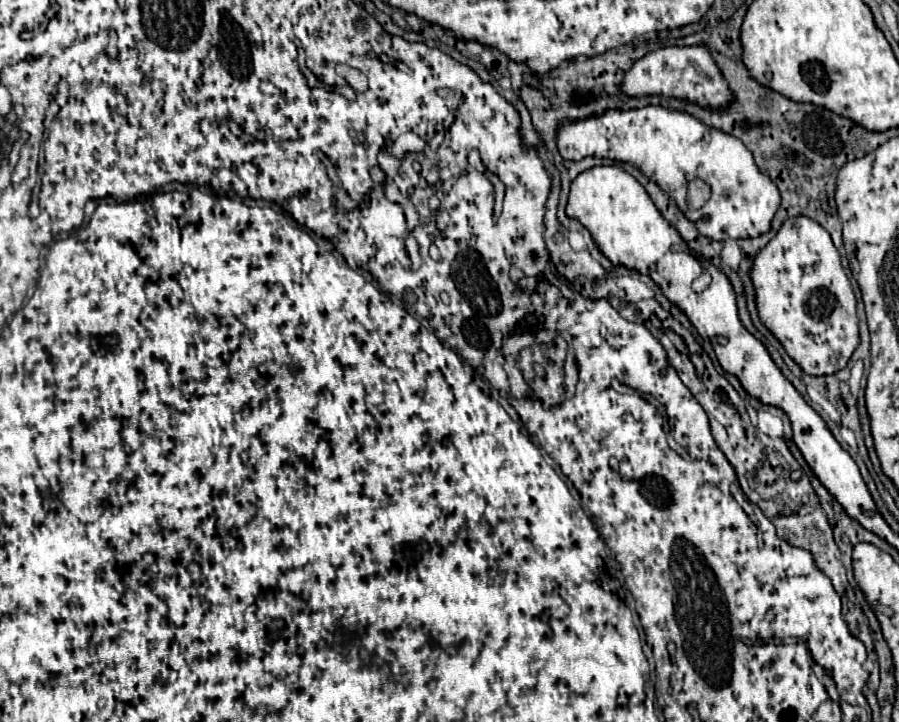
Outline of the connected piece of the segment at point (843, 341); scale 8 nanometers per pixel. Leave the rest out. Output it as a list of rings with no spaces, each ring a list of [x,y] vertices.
[[[805,215],[789,217],[775,237],[755,255],[751,265],[751,281],[755,287],[755,303],[761,323],[781,341],[787,355],[807,375],[831,375],[843,369],[859,345],[859,319],[855,313],[855,293],[841,267],[839,251],[831,235]]]

